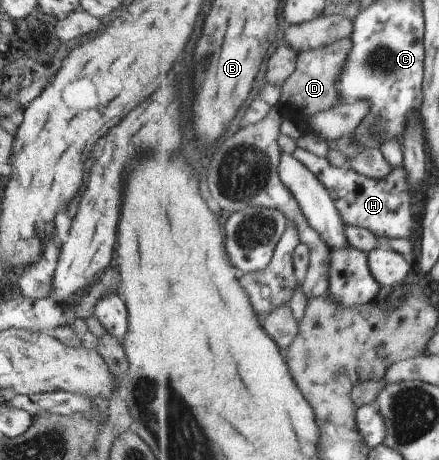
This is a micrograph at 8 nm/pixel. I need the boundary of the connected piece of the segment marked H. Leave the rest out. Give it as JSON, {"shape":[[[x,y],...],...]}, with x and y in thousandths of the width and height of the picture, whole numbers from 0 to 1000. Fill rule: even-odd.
{"shape":[[[683,317],[670,330],[670,339],[690,350],[740,398],[790,487],[850,500],[863,517],[938,522],[945,517],[943,507],[952,491],[925,363],[909,363],[877,389],[850,389],[822,383],[795,357],[772,367],[754,359],[745,341],[727,341]]]}

